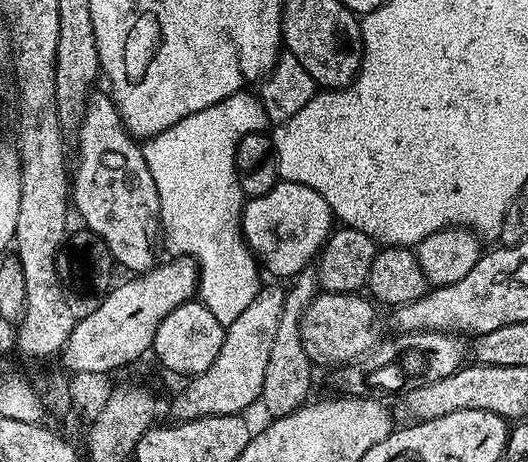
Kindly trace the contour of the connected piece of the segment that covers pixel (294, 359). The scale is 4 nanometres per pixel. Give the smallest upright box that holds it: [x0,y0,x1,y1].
[260,267,319,418]

